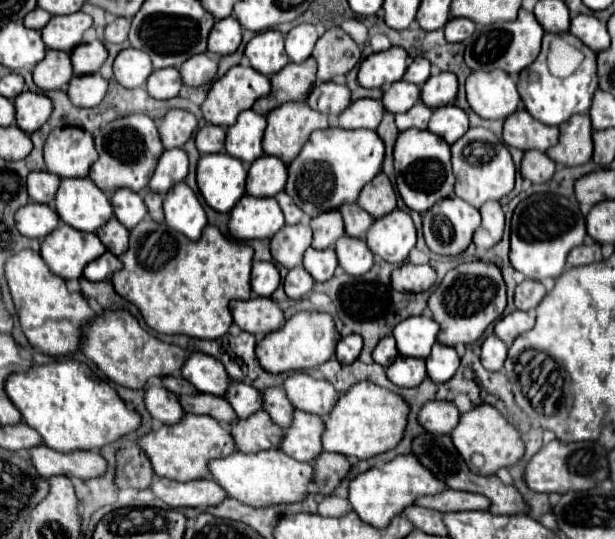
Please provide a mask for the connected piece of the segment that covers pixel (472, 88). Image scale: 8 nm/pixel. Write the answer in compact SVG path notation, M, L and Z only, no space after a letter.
M474 71L466 81L466 95L482 119L506 119L520 105L516 81L506 71Z

